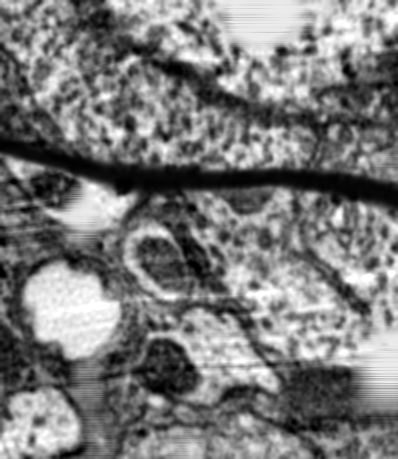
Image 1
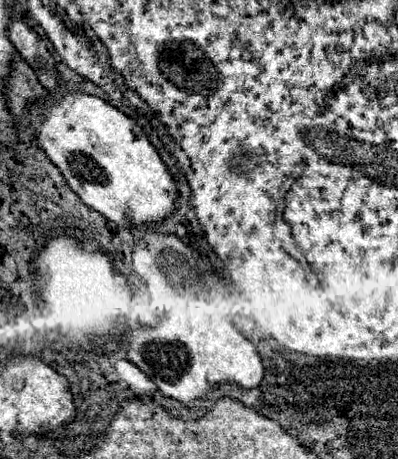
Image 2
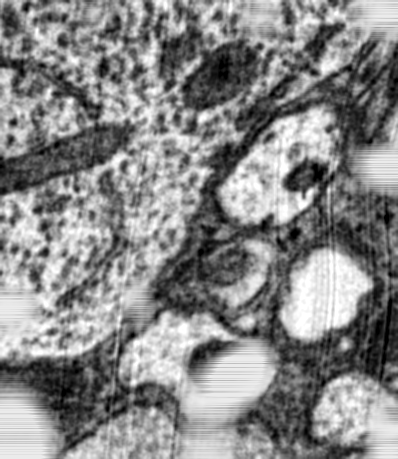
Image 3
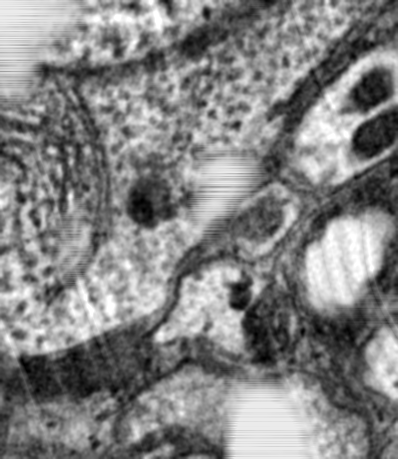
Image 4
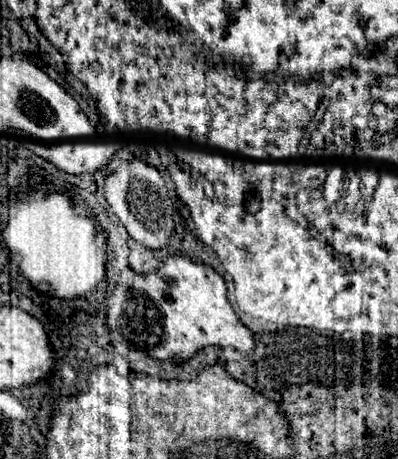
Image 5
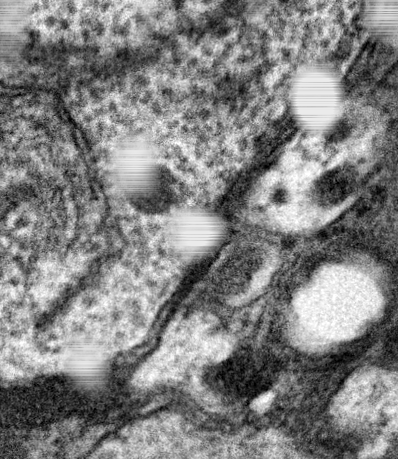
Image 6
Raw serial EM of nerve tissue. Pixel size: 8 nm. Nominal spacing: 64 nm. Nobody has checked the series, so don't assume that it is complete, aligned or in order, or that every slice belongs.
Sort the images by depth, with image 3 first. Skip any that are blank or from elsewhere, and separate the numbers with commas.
3, 2, 6, 1, 5, 4

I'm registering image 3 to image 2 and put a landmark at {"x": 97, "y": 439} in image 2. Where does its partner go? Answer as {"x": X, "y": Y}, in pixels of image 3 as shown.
{"x": 293, "y": 446}

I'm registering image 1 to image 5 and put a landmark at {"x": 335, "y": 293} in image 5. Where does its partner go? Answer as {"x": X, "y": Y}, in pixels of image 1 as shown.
{"x": 352, "y": 329}

